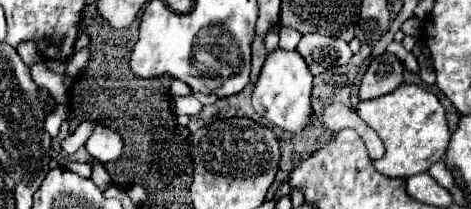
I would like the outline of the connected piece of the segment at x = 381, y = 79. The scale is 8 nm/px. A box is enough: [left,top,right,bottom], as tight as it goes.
[359,53,403,99]

